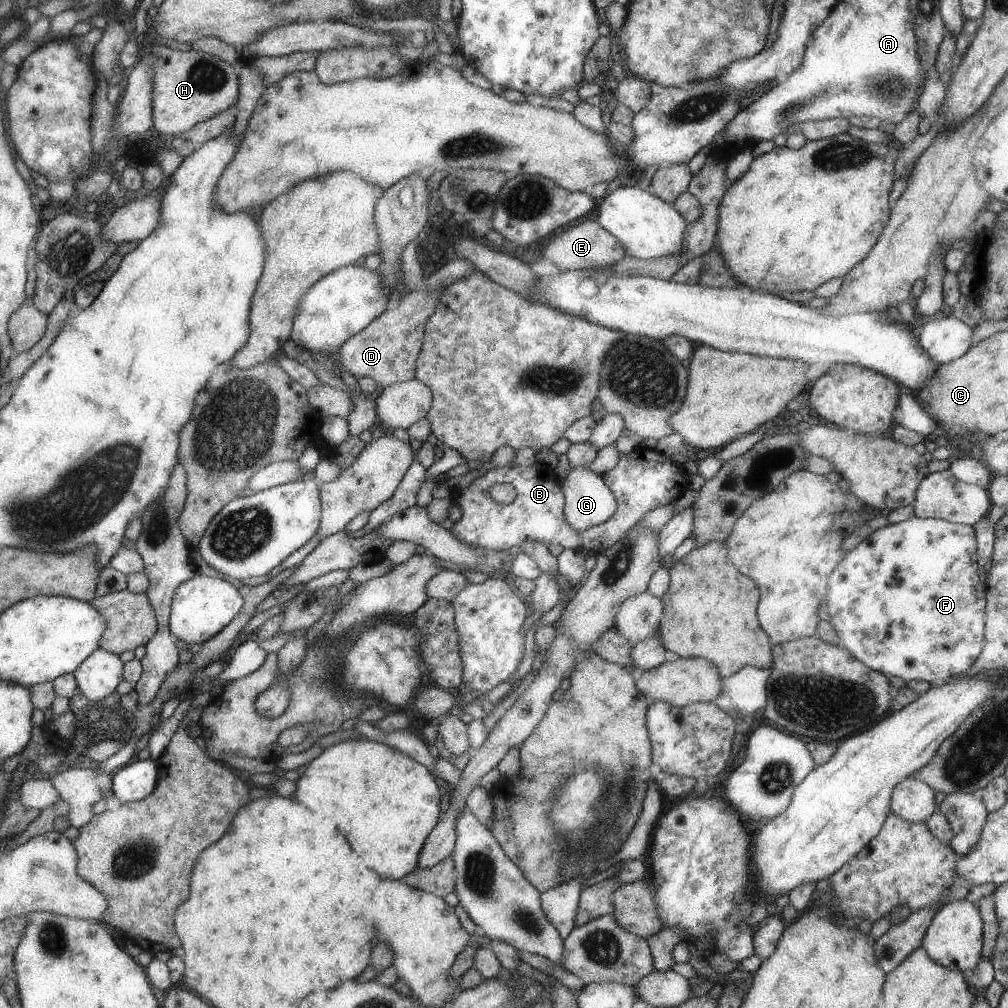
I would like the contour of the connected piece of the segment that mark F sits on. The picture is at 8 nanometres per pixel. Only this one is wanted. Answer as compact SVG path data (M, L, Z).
M915 514L898 523L887 523L887 526L878 528L869 534L865 540L861 540L853 550L846 552L843 560L830 572L829 586L827 587L827 598L824 600L823 610L827 612L827 618L837 638L839 646L847 648L854 656L863 662L867 668L874 669L875 672L881 672L885 676L901 678L905 683L910 680L923 680L929 685L934 686L938 683L944 683L948 679L964 676L964 672L969 670L971 664L982 652L985 646L985 624L986 618L983 618L983 608L985 606L985 586L979 578L979 568L977 568L978 546L975 546L975 531L972 526L960 525L947 522L946 520L934 518L919 518Z

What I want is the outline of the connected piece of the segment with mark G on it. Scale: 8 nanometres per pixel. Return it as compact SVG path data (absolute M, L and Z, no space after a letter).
M570 466L561 480L565 494L564 516L575 530L605 522L615 512L615 498L603 479L586 466Z

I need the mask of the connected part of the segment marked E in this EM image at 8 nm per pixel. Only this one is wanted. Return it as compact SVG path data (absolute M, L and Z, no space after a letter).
M588 219L579 224L573 224L571 228L563 229L561 234L551 237L540 254L543 258L550 260L560 271L604 268L626 256L623 245L619 244L617 238L611 236L611 233L597 221Z

